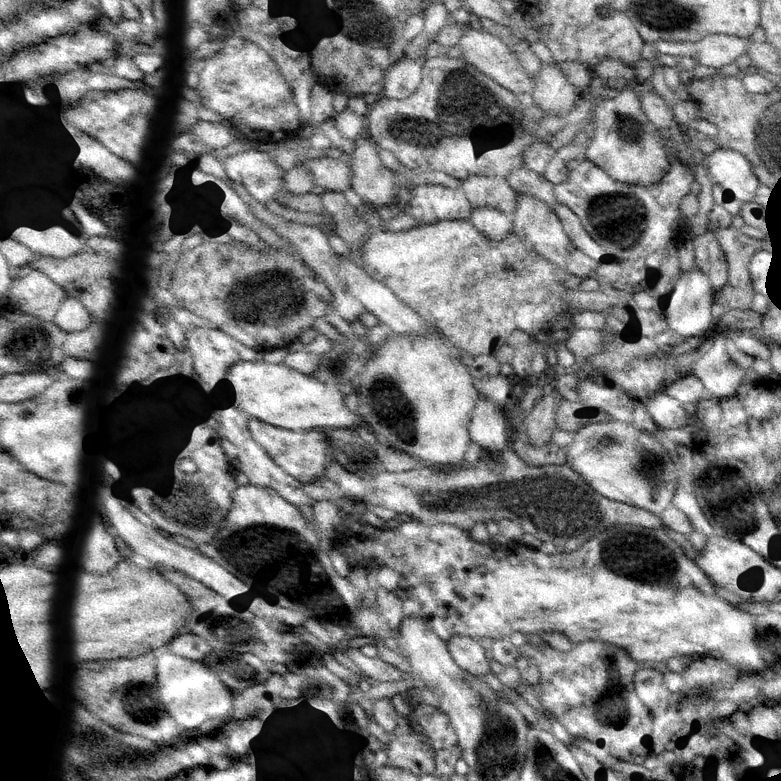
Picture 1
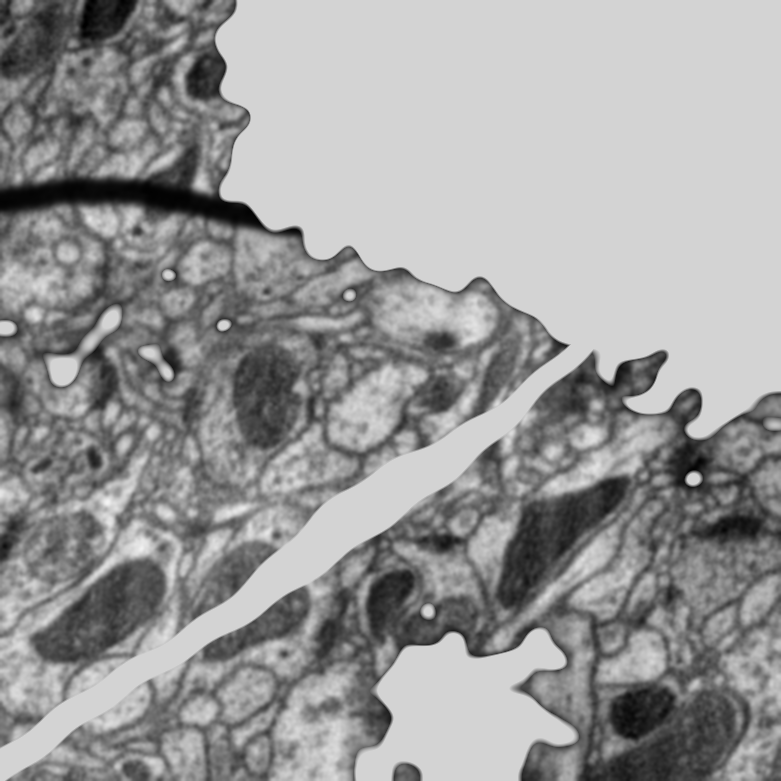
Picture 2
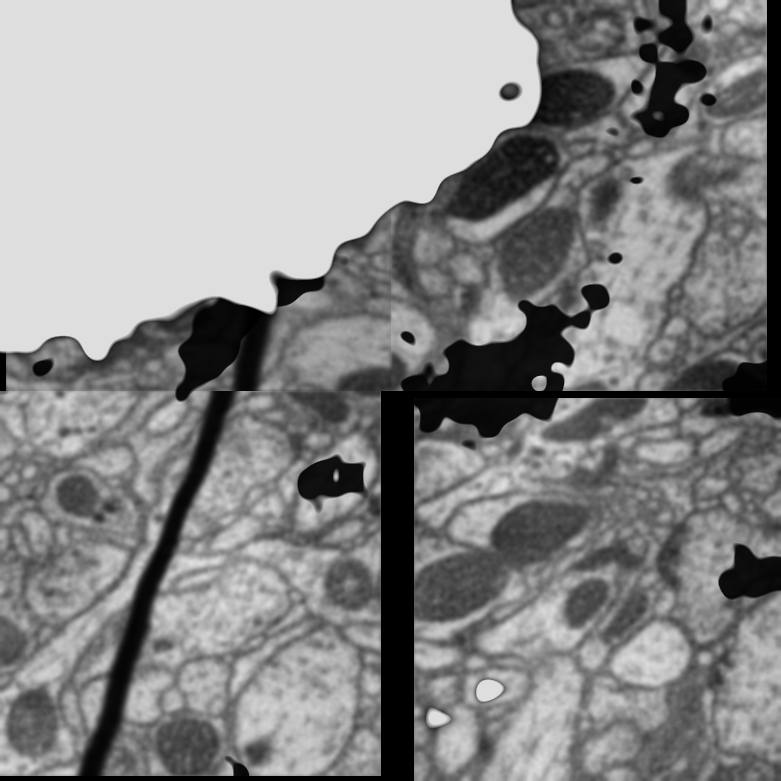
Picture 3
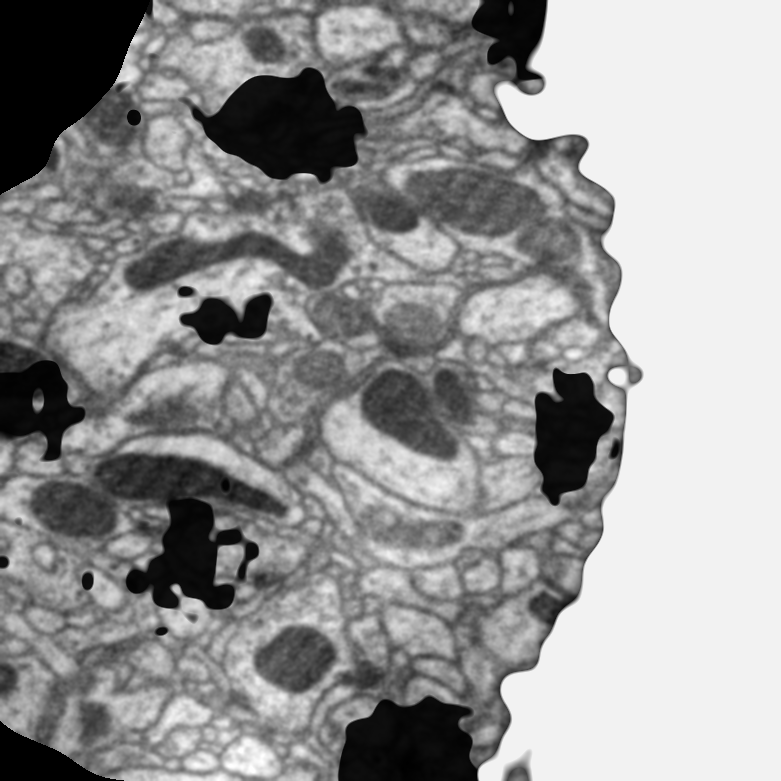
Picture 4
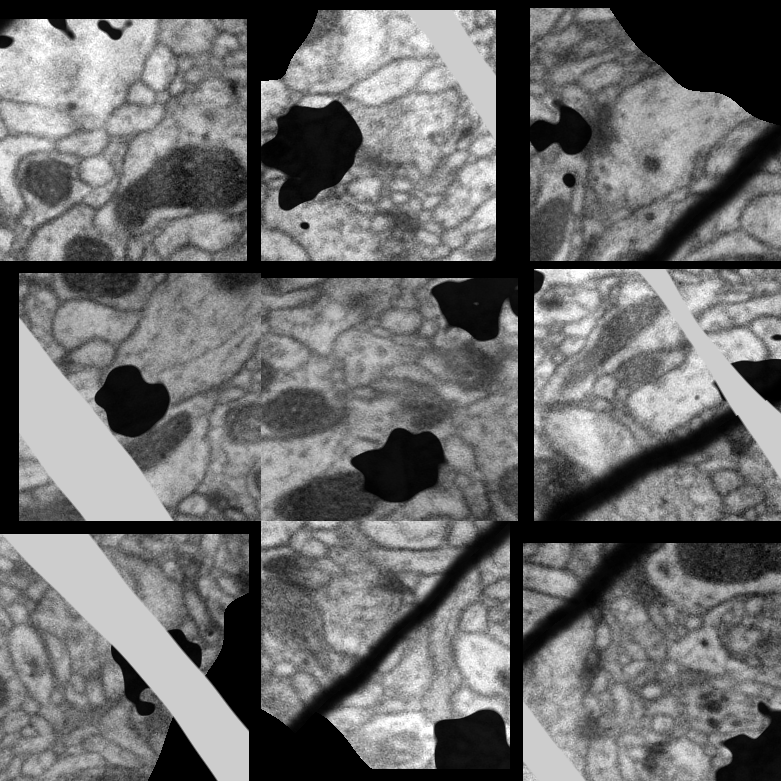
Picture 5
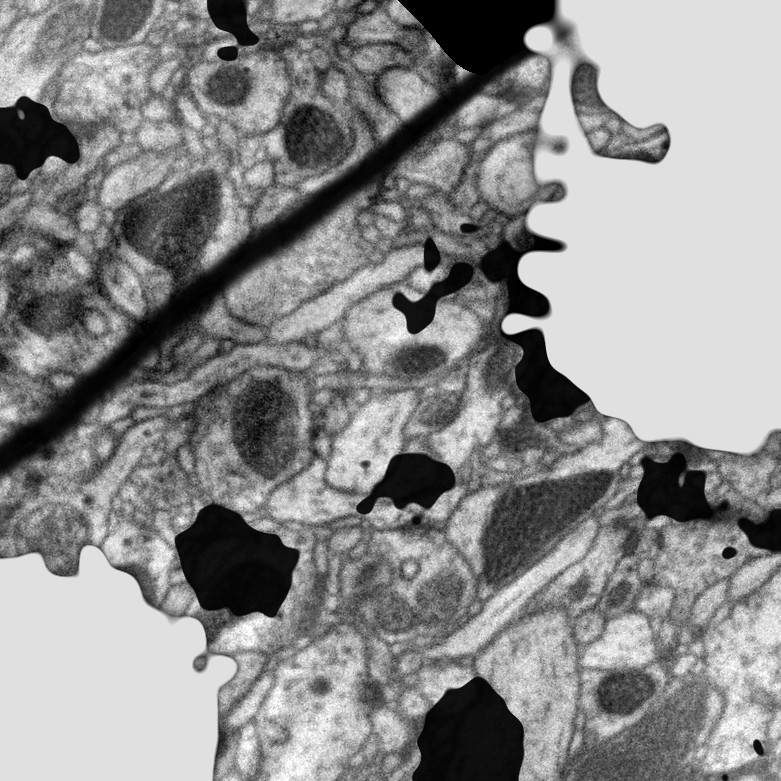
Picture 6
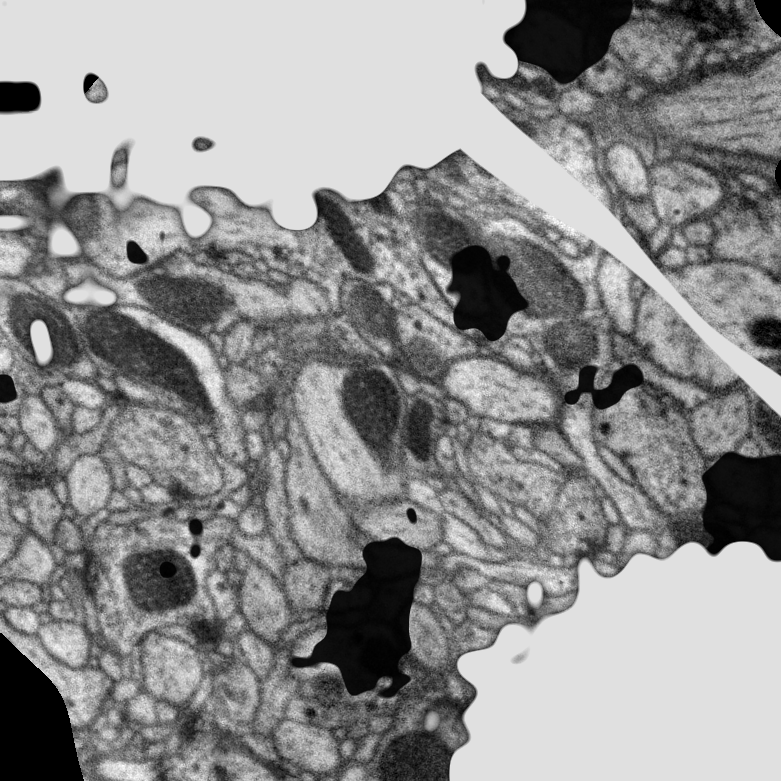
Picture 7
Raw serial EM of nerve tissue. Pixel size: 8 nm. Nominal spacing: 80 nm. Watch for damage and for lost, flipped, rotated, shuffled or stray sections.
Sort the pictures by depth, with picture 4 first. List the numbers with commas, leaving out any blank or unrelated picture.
4, 7, 3, 1, 6, 2, 5

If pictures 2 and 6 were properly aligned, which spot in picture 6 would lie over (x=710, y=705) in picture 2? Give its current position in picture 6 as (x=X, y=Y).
(x=694, y=686)

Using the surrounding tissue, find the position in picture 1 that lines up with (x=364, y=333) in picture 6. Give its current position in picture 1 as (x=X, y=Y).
(x=406, y=368)

